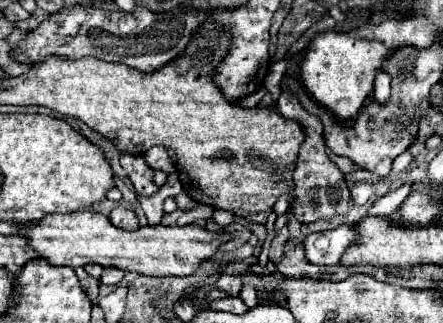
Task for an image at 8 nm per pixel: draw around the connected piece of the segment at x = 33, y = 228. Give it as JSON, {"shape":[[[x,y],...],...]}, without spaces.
{"shape":[[[73,212],[73,214],[49,214],[45,218],[39,218],[37,222],[23,222],[19,226],[19,236],[27,240],[27,244],[39,254],[41,260],[49,262],[49,266],[85,266],[89,262],[101,264],[101,266],[117,266],[121,270],[135,270],[139,274],[147,276],[187,276],[191,274],[205,258],[211,258],[217,250],[217,246],[225,240],[229,240],[227,234],[209,232],[201,226],[189,224],[183,228],[167,228],[167,226],[141,226],[133,232],[121,230],[109,222],[109,218],[101,212]]]}

